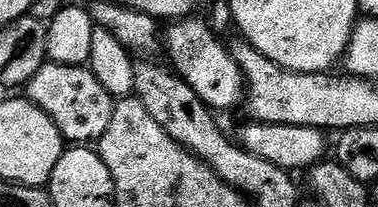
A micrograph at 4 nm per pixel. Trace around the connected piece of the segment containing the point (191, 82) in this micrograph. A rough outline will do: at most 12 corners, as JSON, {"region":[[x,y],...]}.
{"region":[[199,18],[166,28],[175,74],[222,113],[244,102],[228,44]]}

